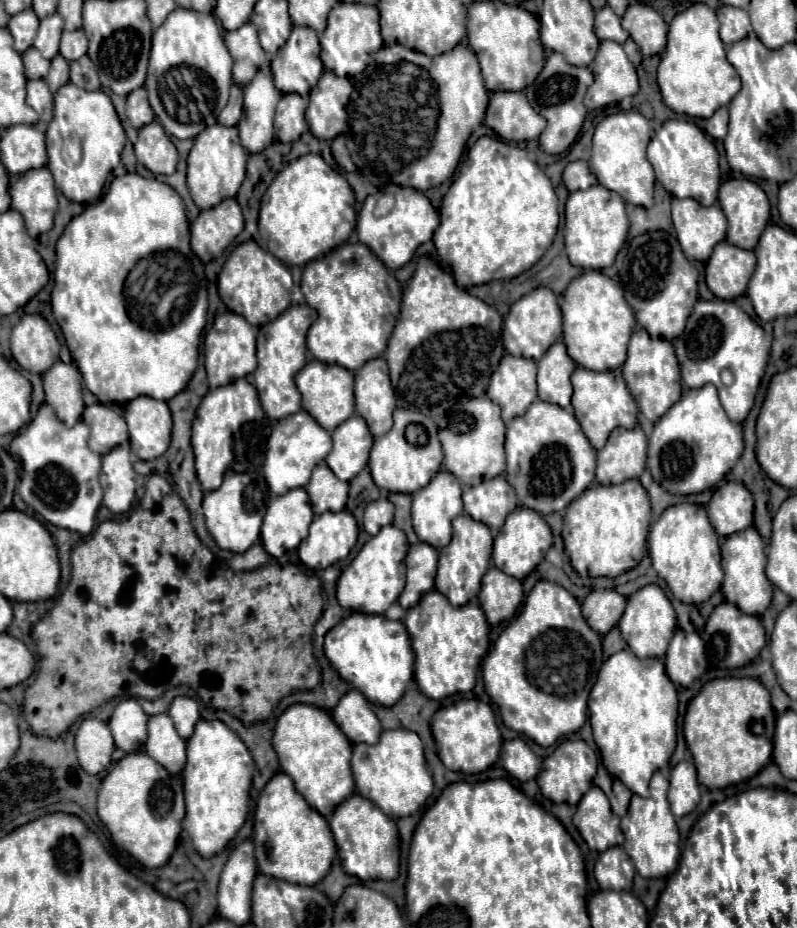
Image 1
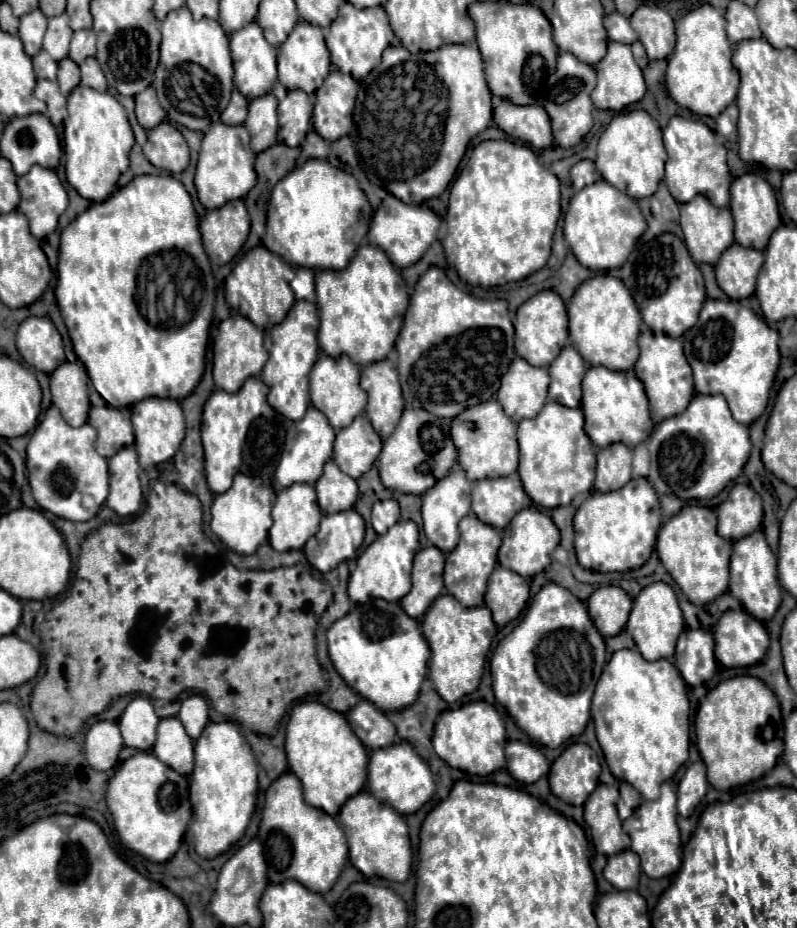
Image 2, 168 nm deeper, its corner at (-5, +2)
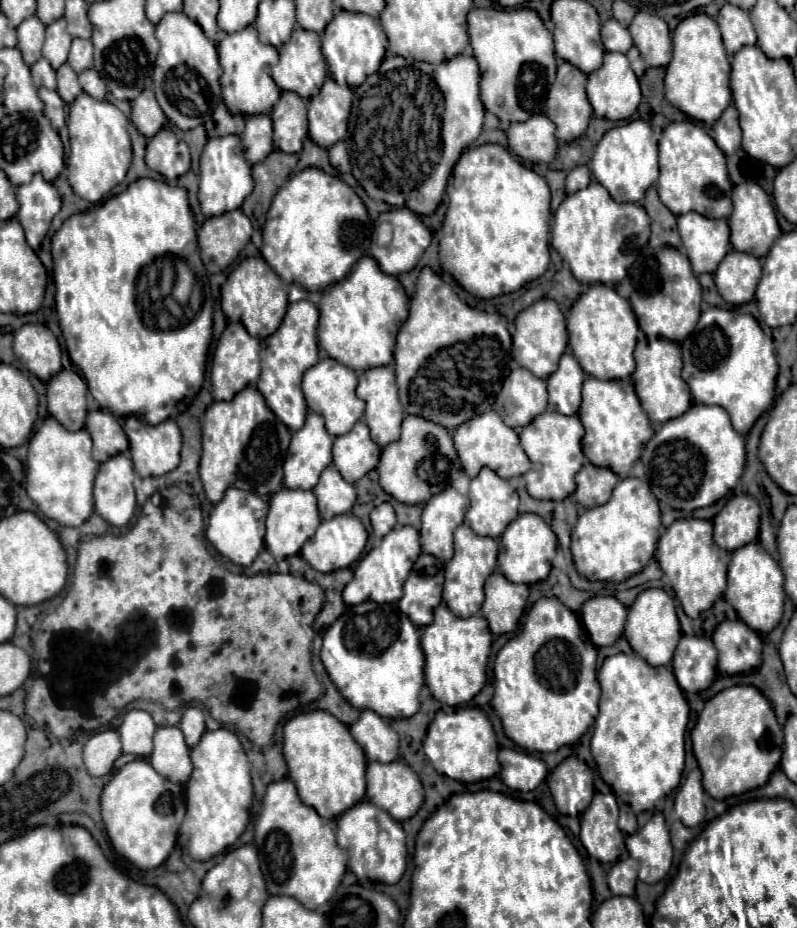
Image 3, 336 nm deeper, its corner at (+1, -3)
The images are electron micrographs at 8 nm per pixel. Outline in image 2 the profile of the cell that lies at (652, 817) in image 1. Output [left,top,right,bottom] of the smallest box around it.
[623,782,681,878]

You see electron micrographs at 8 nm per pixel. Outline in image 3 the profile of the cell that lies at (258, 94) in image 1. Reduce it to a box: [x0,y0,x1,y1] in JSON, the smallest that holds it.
[241,115,273,165]

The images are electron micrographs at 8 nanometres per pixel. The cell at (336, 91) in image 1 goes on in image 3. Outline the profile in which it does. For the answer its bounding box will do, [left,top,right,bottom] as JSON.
[309,77,353,149]

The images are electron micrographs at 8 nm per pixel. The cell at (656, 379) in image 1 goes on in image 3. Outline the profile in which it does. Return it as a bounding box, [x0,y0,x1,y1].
[631,333,691,423]

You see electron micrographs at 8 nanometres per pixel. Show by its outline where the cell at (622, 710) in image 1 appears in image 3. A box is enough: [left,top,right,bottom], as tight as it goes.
[590,653,689,819]

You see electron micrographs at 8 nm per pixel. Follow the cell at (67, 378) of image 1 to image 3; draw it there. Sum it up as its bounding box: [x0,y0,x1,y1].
[47,371,88,431]

